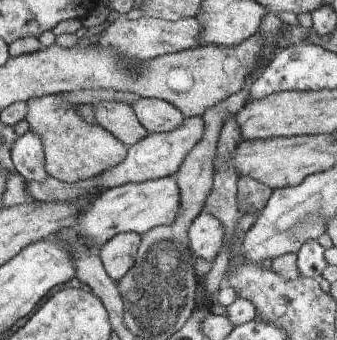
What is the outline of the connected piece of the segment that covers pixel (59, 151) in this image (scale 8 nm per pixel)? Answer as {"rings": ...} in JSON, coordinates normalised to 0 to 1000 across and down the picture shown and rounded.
{"rings":[[[134,279],[80,297],[77,356],[92,365],[98,391],[110,391],[128,412],[136,456],[136,500],[145,521],[196,538],[226,538],[291,521],[320,497],[353,488],[377,462],[380,432],[323,385],[288,362],[261,365],[223,329],[228,309],[190,297],[178,279]]]}

